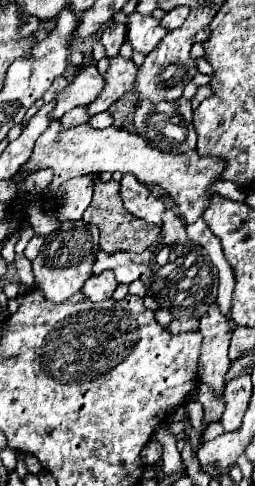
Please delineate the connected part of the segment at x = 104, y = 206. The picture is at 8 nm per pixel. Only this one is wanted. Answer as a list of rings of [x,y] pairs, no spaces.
[[[96,173],[90,177],[94,181],[94,197],[84,213],[84,223],[92,223],[100,229],[100,249],[106,253],[116,253],[116,251],[142,253],[144,249],[148,249],[148,245],[156,243],[156,239],[160,235],[160,227],[150,225],[124,209],[122,199],[120,199],[120,183],[116,183],[116,181],[104,183],[100,179],[100,175],[96,175]]]

